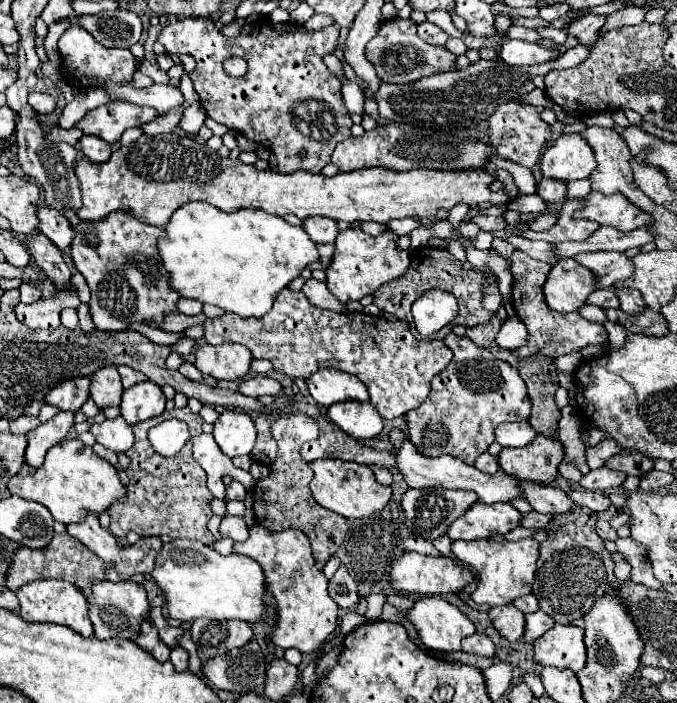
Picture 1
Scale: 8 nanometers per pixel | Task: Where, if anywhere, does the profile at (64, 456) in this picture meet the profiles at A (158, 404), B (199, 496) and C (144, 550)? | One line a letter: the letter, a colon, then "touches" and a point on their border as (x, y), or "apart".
A: apart
B: touches (119, 501)
C: touches (83, 519)

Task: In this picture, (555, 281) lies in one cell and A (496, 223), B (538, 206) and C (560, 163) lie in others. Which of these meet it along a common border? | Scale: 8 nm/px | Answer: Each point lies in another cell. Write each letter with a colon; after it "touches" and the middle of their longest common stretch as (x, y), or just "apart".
A: apart
B: apart
C: apart

